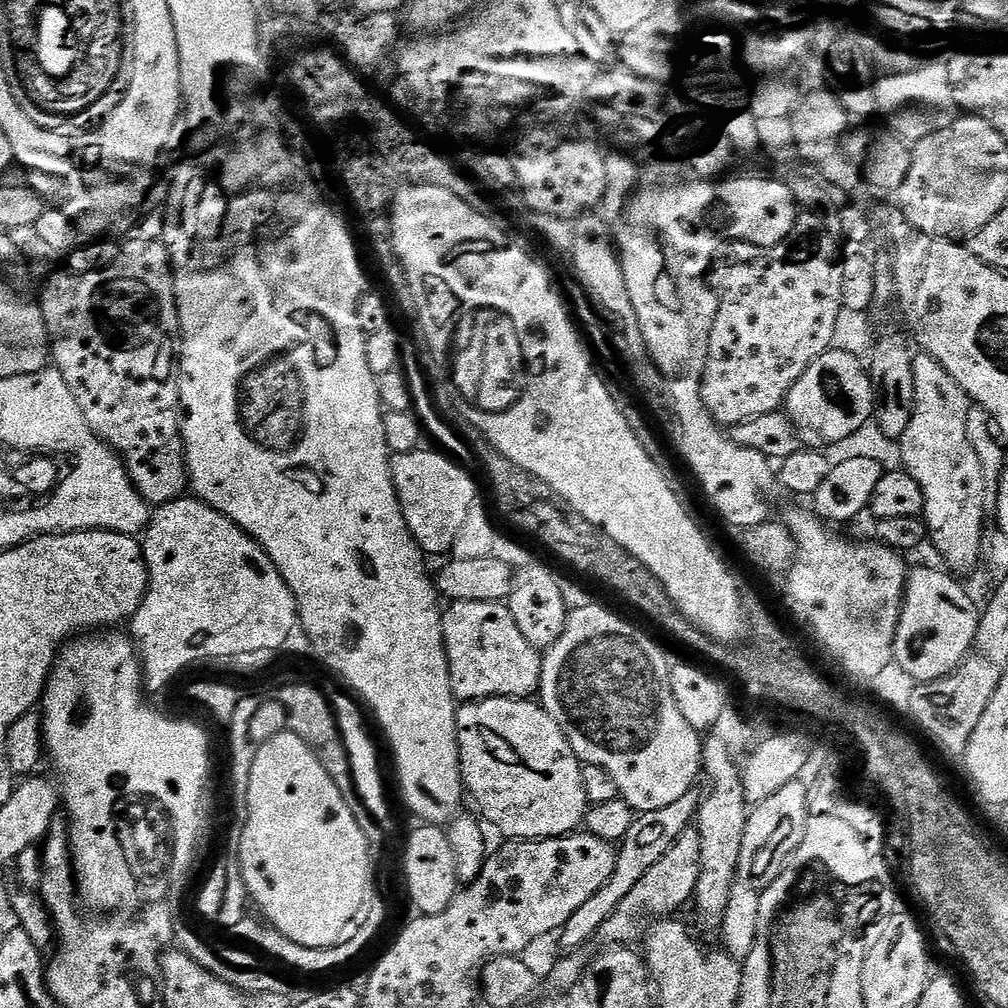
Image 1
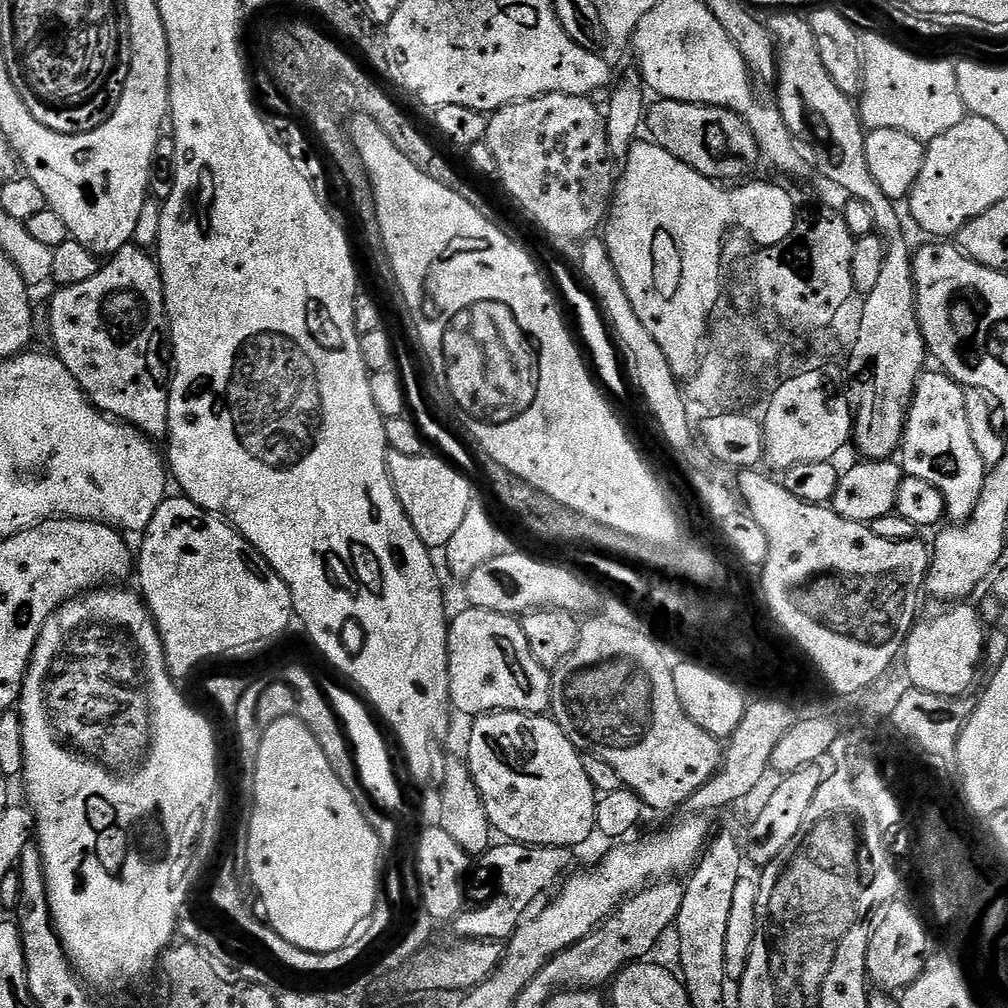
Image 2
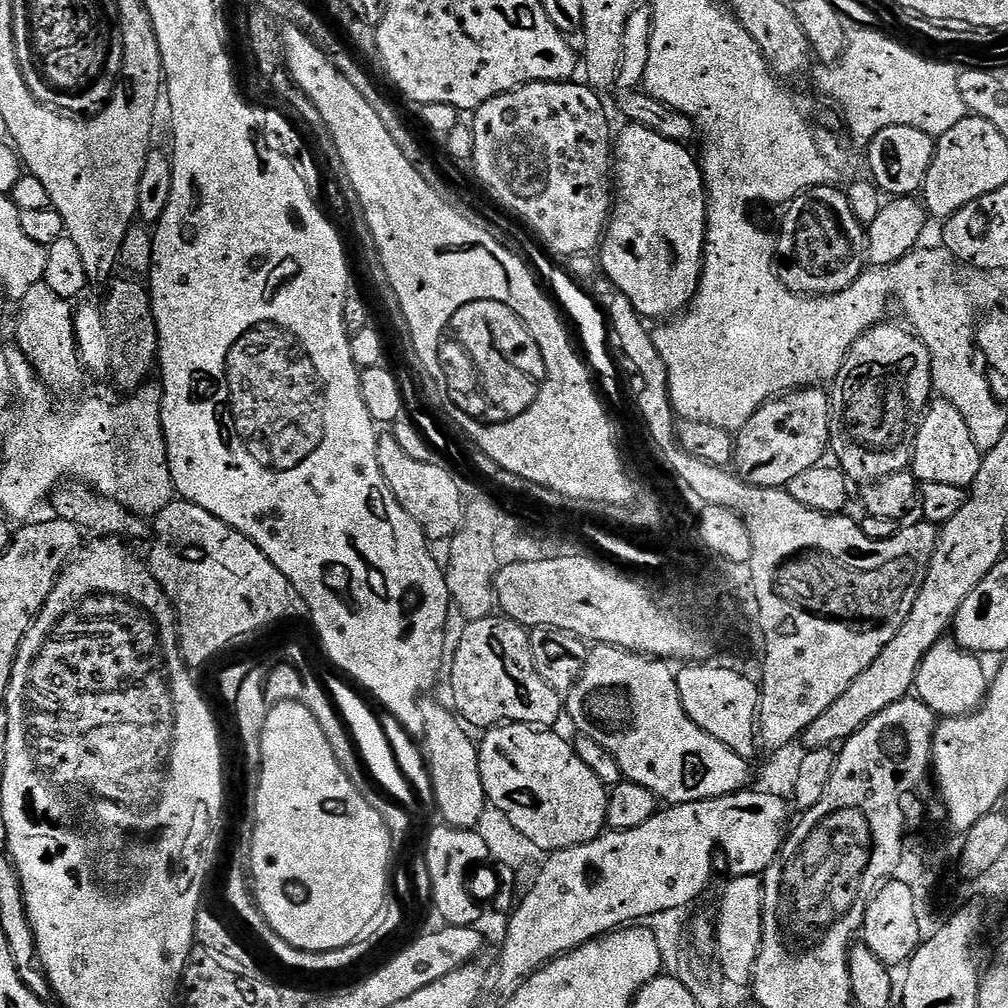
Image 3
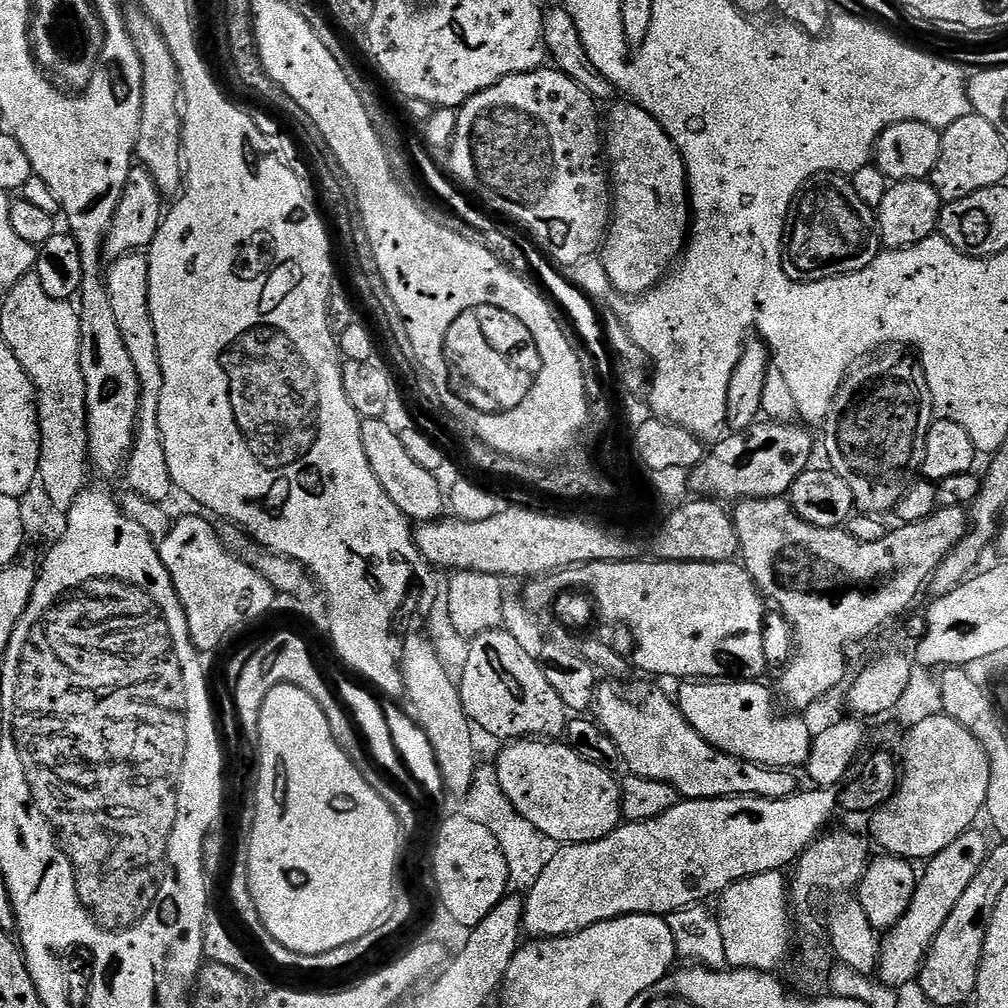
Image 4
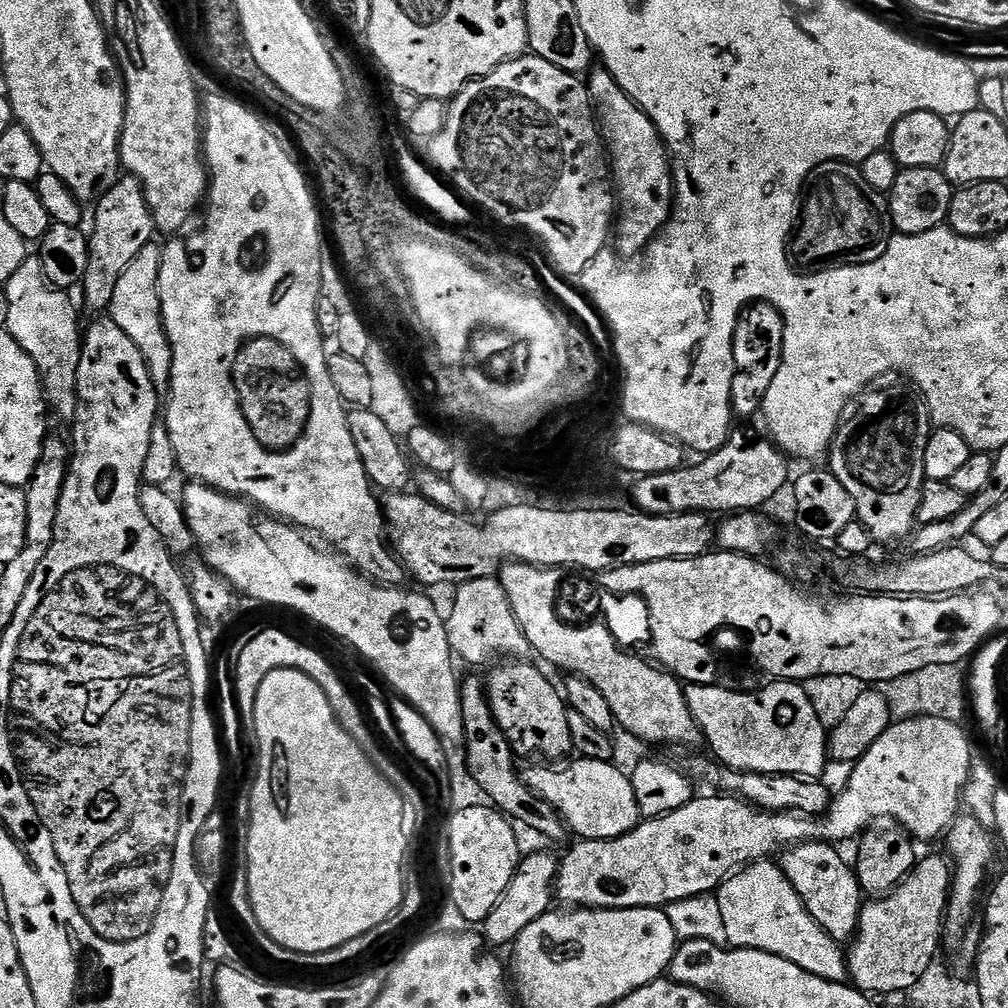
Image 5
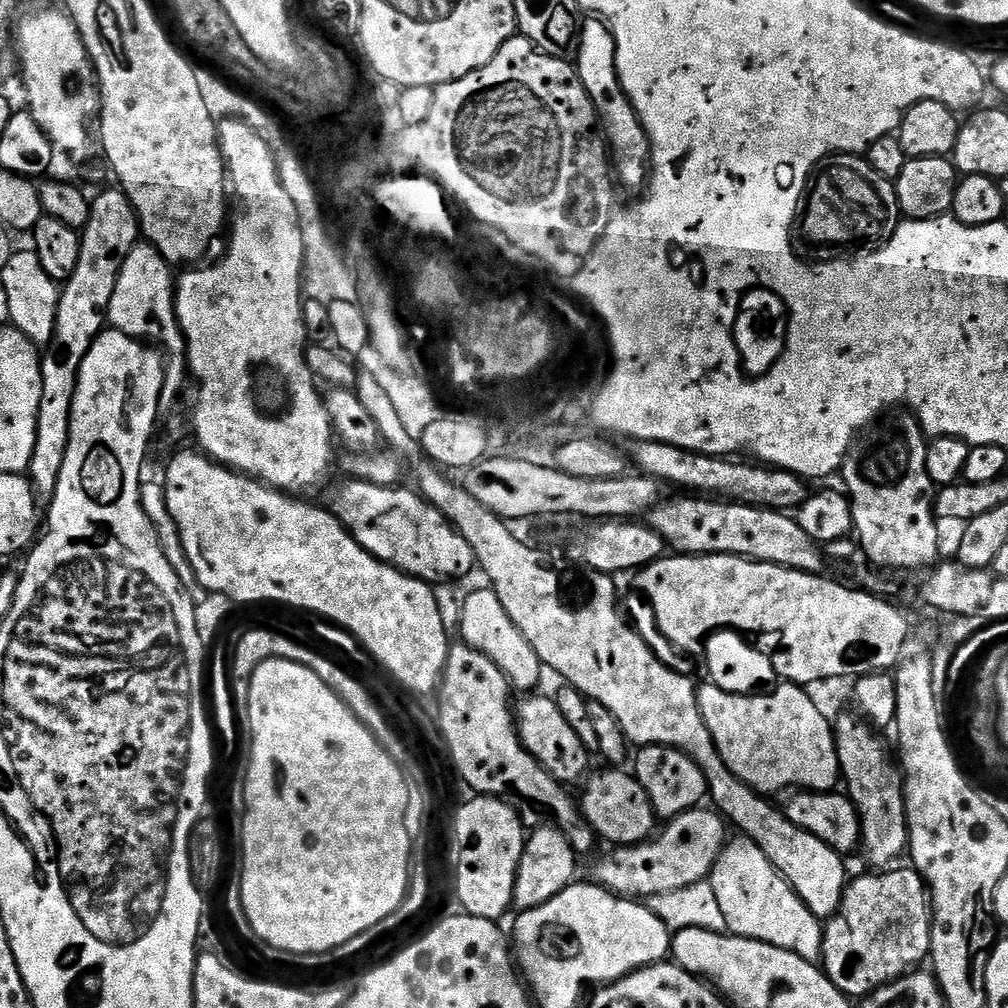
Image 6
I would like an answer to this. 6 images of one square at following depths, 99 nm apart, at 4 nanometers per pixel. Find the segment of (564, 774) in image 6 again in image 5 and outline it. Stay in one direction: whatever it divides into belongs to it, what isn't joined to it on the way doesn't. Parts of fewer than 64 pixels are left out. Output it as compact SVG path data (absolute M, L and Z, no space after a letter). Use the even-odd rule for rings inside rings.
M528 662L497 663L500 665L486 676L492 716L517 757L537 756L540 762L563 761L573 755L568 721L570 709L561 689L557 685L555 688L534 665L524 663Z

